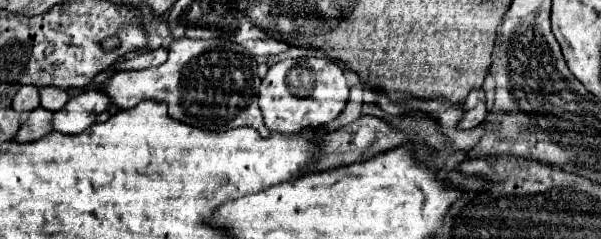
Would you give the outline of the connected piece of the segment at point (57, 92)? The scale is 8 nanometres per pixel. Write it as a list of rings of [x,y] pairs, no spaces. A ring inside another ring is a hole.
[[[47,86],[41,90],[41,106],[45,106],[47,110],[61,110],[67,102],[69,102],[69,92],[65,88],[55,88],[55,86]]]

